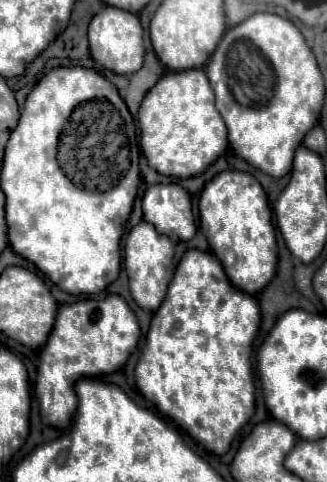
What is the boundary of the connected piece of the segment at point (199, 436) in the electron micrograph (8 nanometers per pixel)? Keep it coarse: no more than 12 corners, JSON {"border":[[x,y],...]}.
{"border":[[189,249],[135,367],[139,391],[225,455],[255,413],[261,323]]}

